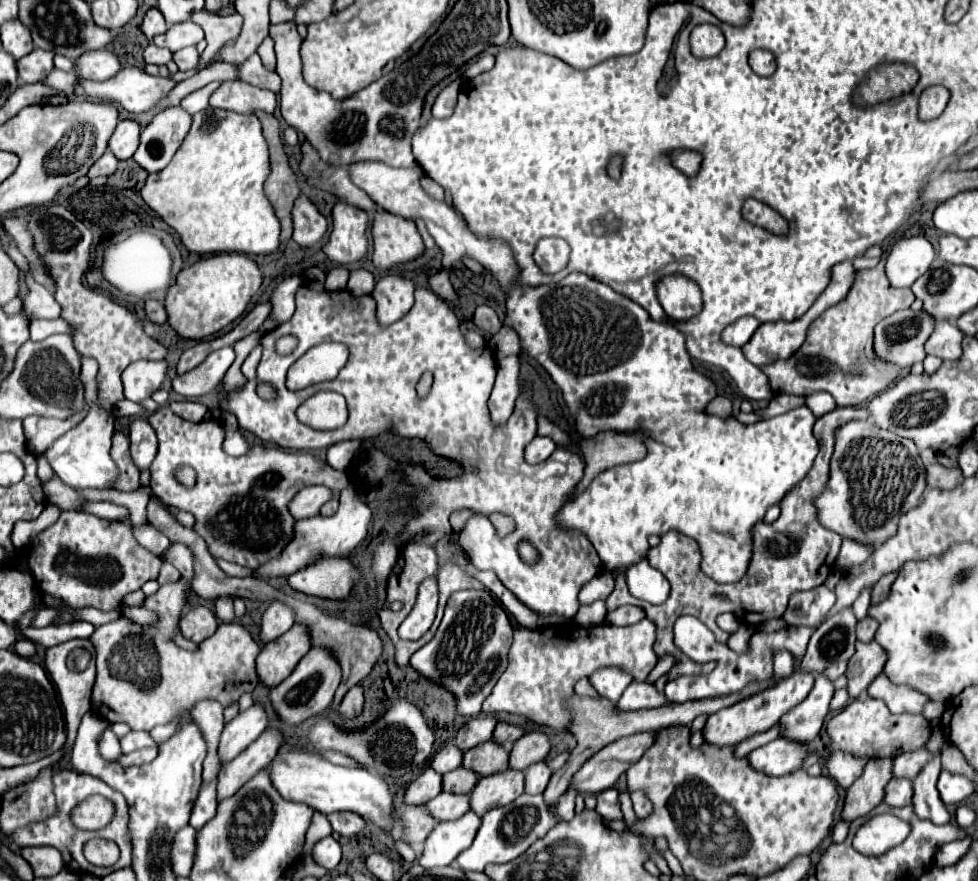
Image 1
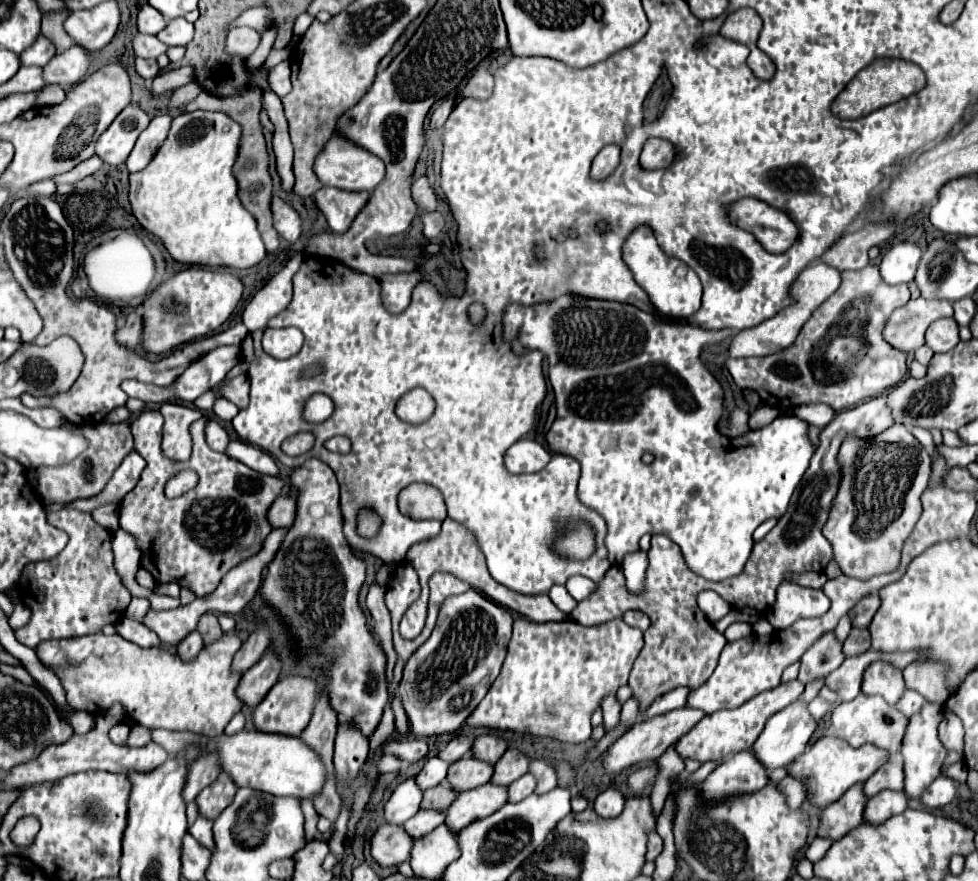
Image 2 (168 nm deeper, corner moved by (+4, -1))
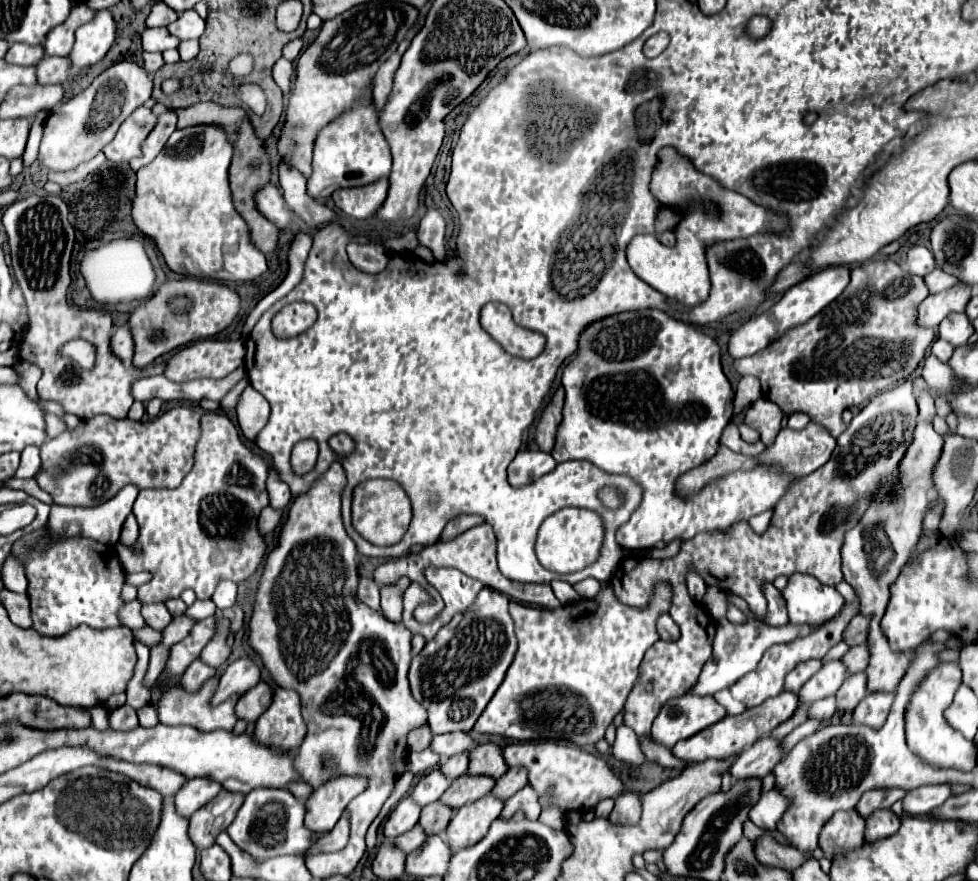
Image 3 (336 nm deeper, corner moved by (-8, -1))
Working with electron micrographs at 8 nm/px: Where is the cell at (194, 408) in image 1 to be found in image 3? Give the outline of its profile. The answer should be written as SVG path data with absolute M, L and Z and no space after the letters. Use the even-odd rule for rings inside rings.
M174 407L160 415L154 421L132 421L132 419L112 419L108 415L96 415L92 419L80 421L80 425L72 431L50 439L40 455L42 467L36 475L40 489L52 495L56 505L78 505L78 507L92 507L112 499L126 483L134 483L140 489L178 487L184 475L194 465L194 451L200 435L200 419L202 409L188 409L188 407Z

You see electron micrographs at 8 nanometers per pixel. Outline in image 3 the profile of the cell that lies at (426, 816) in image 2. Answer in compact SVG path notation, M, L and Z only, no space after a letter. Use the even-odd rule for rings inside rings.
M414 827L414 829L410 829L406 835L400 835L400 837L396 837L394 839L394 845L396 847L400 847L404 853L410 853L410 851L414 851L414 849L418 849L418 847L422 847L422 843L428 839L428 835L422 831L422 827Z

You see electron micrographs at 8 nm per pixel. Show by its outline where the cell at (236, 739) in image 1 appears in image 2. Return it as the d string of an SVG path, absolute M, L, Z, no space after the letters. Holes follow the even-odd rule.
M202 755L194 763L190 763L186 783L184 783L184 791L182 791L184 801L190 803L192 799L196 799L196 795L204 787L208 787L218 775L220 775L220 767L218 767L218 761L214 755Z

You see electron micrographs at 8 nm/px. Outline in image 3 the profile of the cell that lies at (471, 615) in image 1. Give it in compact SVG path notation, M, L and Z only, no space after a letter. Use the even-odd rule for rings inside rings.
M484 587L468 611L456 615L426 647L412 659L410 691L412 697L428 711L432 735L470 731L486 709L494 691L500 687L514 655L516 633L508 611L510 599L490 587Z

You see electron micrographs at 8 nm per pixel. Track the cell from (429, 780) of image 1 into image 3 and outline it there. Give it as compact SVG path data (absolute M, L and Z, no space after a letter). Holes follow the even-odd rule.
M406 795L398 805L396 809L390 813L386 825L384 825L384 835L394 839L406 831L410 831L416 823L418 823L418 815L420 815L422 807L418 807L418 803L414 803L410 799L410 795Z

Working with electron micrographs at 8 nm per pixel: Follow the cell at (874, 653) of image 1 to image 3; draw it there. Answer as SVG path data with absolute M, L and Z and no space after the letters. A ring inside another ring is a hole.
M854 673L848 675L846 681L842 683L842 687L836 693L838 699L838 709L840 711L852 711L864 697L866 697L868 689L866 689L866 673Z

